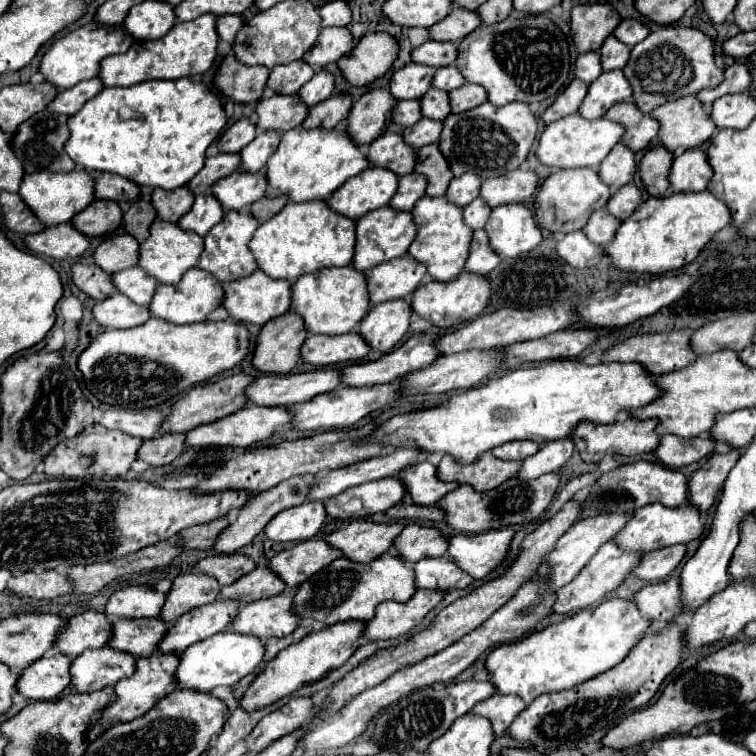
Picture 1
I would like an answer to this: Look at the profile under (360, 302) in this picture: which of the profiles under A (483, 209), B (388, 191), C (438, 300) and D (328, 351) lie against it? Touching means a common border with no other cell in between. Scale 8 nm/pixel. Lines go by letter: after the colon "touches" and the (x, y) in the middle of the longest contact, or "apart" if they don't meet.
A: apart
B: apart
C: apart
D: touches (332, 334)

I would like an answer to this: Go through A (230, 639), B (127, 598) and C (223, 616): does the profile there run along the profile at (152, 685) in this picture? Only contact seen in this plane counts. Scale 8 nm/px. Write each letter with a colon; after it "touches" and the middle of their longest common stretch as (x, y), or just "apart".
A: touches (174, 670)
B: apart
C: touches (167, 653)

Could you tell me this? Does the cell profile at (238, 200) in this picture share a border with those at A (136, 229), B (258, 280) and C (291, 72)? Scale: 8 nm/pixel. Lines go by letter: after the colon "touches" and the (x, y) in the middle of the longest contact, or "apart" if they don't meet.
A: apart
B: apart
C: apart

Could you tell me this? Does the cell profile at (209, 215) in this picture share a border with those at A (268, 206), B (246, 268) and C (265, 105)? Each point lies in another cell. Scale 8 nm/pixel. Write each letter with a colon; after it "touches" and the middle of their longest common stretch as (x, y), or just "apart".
A: apart
B: touches (216, 223)
C: apart

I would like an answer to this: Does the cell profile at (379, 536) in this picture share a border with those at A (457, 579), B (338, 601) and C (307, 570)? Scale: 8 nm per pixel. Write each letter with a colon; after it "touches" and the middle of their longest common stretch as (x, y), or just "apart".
A: apart
B: touches (365, 563)
C: touches (331, 546)

